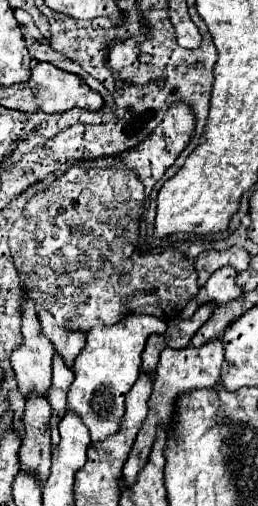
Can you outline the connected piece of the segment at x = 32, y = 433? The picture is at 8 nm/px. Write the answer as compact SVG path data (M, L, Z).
M29 396L23 414L25 438L19 448L19 464L23 472L31 472L41 480L41 484L47 480L51 468L49 418L51 418L49 402L39 396Z

